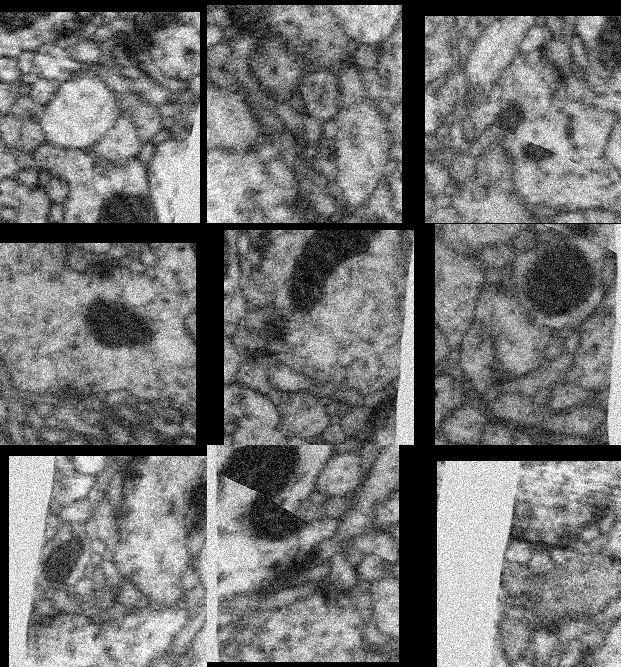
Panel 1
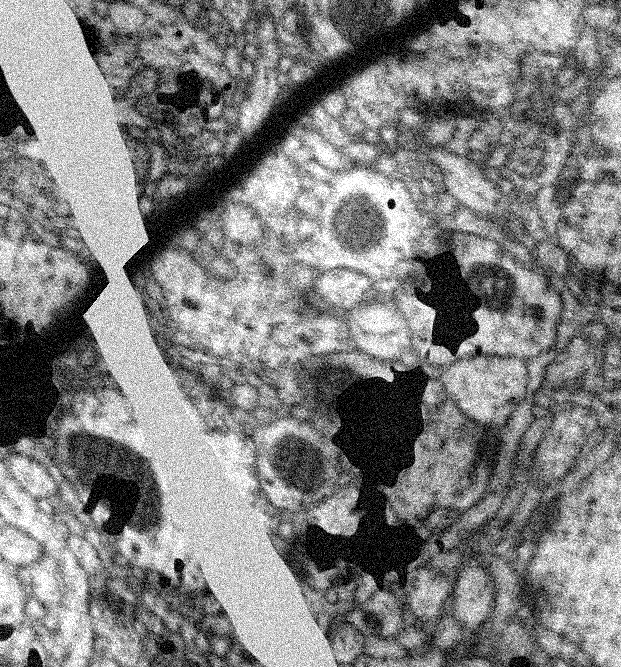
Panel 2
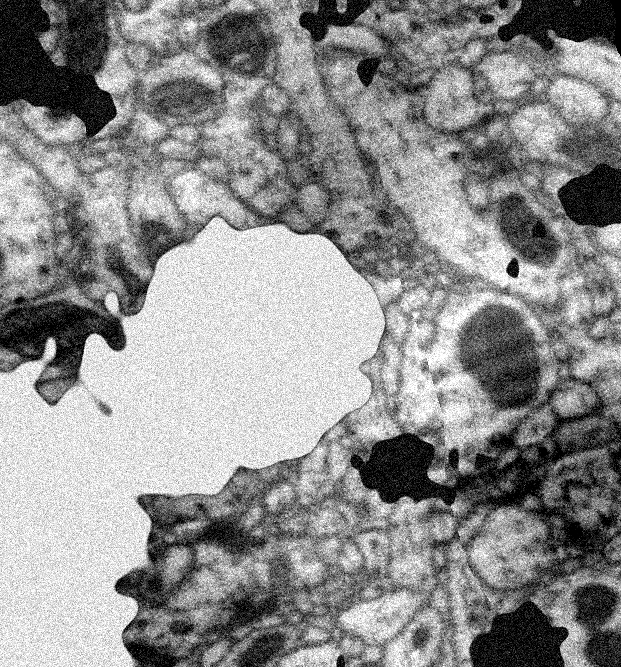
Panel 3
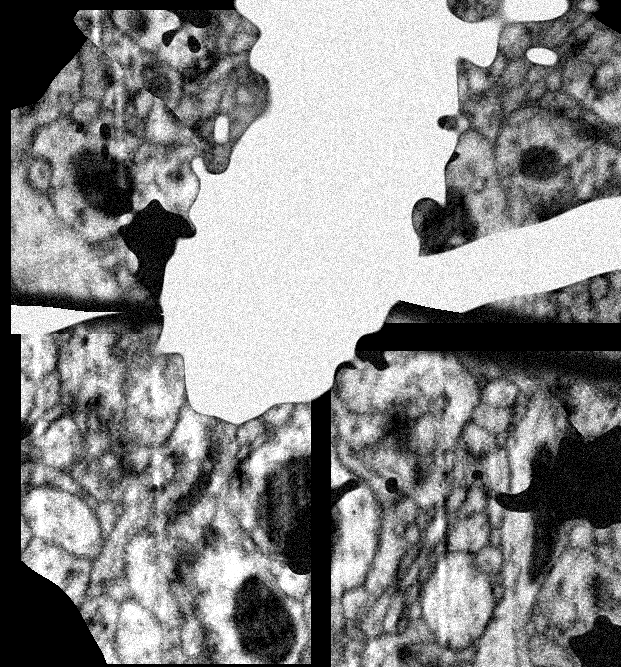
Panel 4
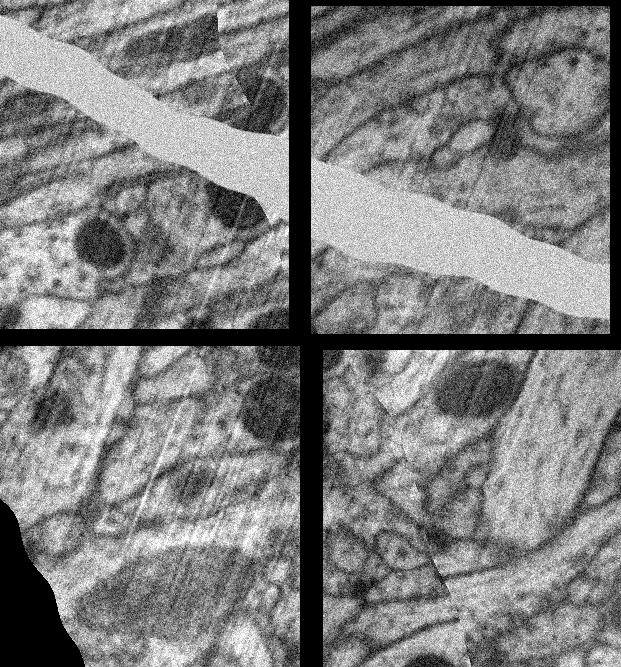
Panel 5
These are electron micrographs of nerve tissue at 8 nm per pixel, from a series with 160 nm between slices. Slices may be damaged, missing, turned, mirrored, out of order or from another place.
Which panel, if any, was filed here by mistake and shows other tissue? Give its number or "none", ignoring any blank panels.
5

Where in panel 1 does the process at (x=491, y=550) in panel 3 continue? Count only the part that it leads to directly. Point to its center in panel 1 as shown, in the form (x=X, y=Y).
(x=85, y=111)

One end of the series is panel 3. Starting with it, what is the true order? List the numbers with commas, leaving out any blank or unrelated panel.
3, 4, 2, 1

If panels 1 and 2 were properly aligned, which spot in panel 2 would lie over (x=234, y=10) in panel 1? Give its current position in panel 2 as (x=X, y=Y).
(x=615, y=401)

